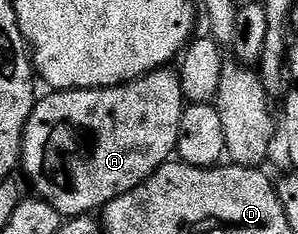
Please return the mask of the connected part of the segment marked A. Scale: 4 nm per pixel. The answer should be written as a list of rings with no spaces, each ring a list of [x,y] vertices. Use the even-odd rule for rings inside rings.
[[[167,66],[113,88],[77,88],[75,92],[52,90],[47,94],[45,100],[44,97],[37,99],[24,127],[19,167],[22,172],[24,168],[23,179],[32,183],[36,191],[33,193],[54,206],[61,217],[87,216],[103,209],[114,198],[143,184],[150,174],[173,159],[186,107],[179,71]]]

